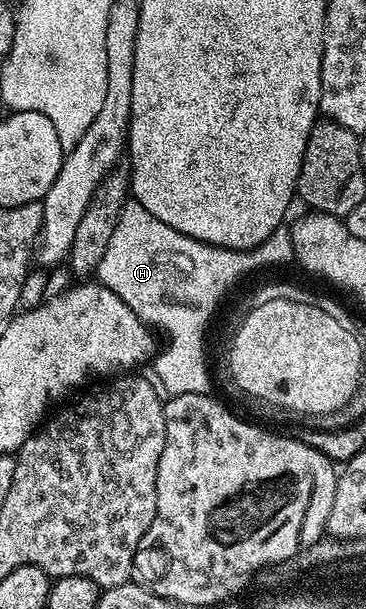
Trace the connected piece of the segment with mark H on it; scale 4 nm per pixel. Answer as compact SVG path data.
M129 199L119 215L119 223L115 223L111 243L107 243L103 259L99 259L95 277L100 284L115 291L146 326L165 336L165 346L162 349L160 346L151 364L157 372L160 388L178 397L210 392L209 369L205 366L205 328L225 292L240 277L264 265L285 265L293 260L288 228L276 229L254 249L228 249L191 239L175 231L175 227L167 227L167 223L155 219L147 207Z

